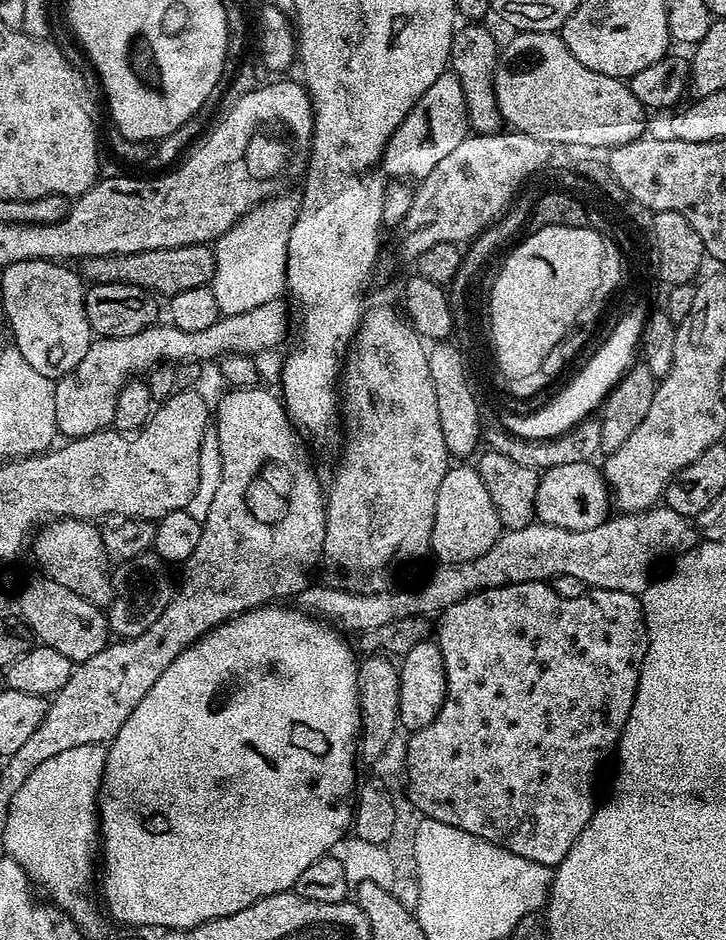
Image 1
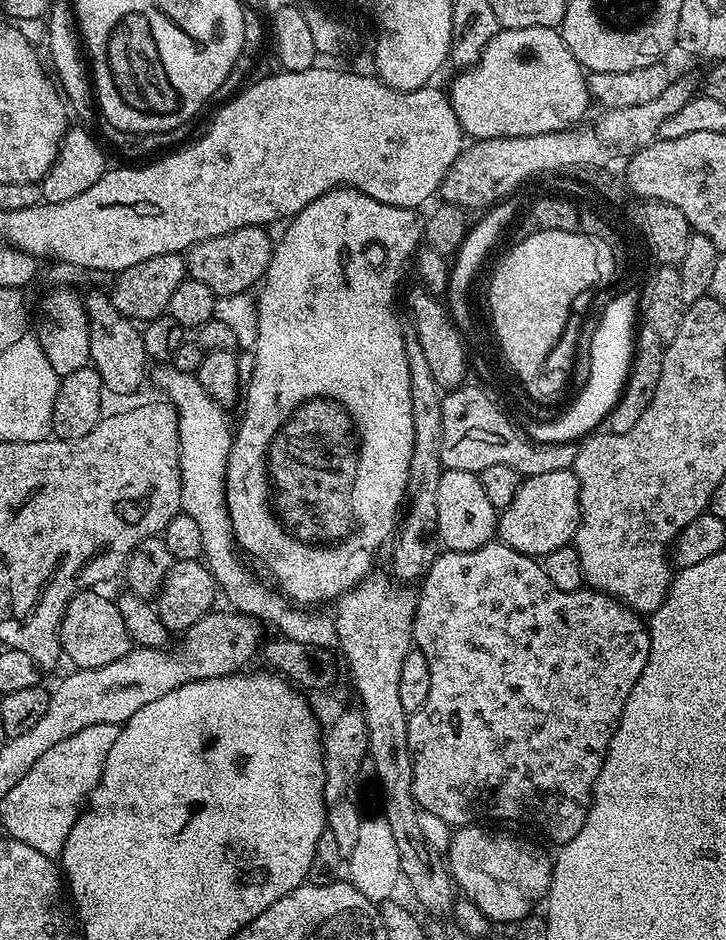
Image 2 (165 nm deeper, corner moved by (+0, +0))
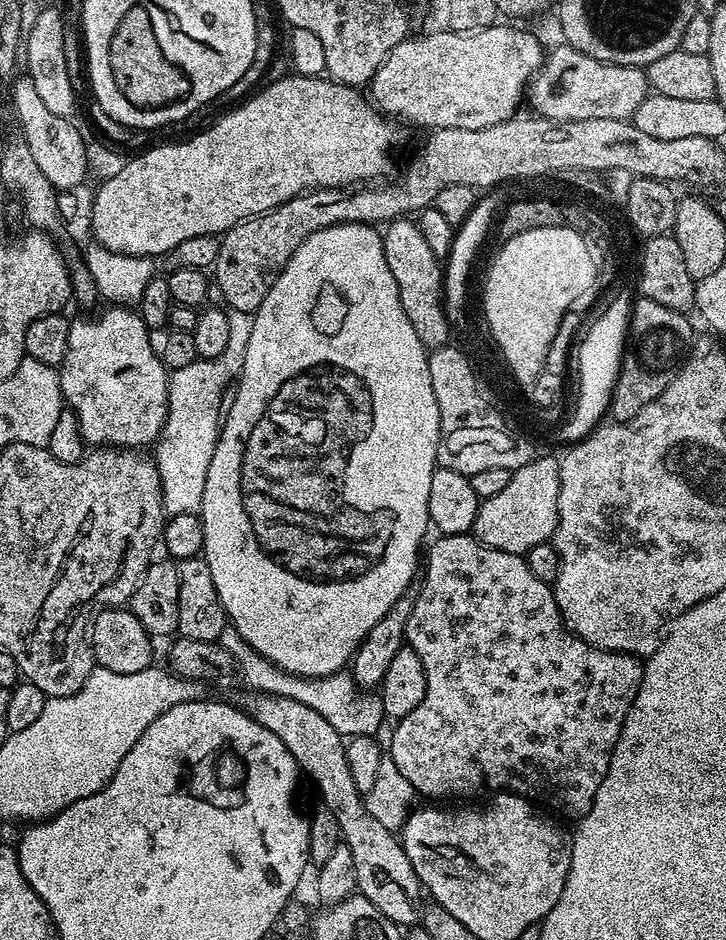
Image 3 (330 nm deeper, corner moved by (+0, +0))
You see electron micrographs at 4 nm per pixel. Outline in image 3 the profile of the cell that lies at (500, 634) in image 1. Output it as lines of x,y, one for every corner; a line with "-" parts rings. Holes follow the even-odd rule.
472,534
440,536
431,544
432,541
426,548
426,563
419,581
420,593
415,593
412,613
404,631
407,647
412,648
418,658
422,658
422,670
426,670
426,694
420,705
410,710
410,714
406,714
406,718
402,718
396,725
391,750
394,765
398,766
399,773
421,797
476,796
489,788
489,793
492,794
522,796
540,806
549,804
554,811
561,812
564,816
579,818
586,815
592,808
594,794
598,794
598,786
602,786
602,778
606,778
612,751
620,740
624,719
638,694
644,673
643,663
624,652
607,652
595,648
572,635
558,610
555,591
549,584
542,582
542,578
534,578
524,556
494,550
480,543

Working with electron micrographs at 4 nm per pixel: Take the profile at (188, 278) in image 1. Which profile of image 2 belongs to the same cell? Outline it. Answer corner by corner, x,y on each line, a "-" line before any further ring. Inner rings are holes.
257,226
234,230
230,234
218,234
218,238
206,238
202,242
198,242
193,248
189,248
186,253
188,276
198,282
203,282
206,286
210,286
210,290
217,298
255,289
263,281
266,270
272,261
274,240
273,237
268,237
268,232
267,227

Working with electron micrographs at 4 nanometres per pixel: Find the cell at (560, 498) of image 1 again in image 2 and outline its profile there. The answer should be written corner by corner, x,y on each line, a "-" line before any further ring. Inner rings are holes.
571,468
554,470
551,474
534,474
521,483
514,502
506,506
498,516
499,543
510,546
522,554
533,558
543,558
550,550
558,550
558,546
572,544
576,528
580,524
580,487
578,478

